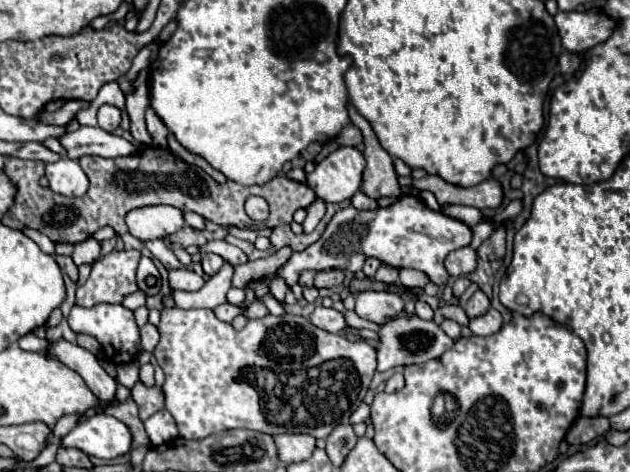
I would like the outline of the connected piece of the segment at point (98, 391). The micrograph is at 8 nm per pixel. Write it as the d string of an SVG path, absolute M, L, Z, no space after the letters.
M61 339L57 343L51 343L49 345L49 353L53 353L69 369L79 373L83 377L83 381L87 383L87 387L93 391L93 395L99 401L103 401L103 403L111 403L113 401L117 383L99 365L99 361L95 359L93 353L89 353L87 349L83 349L79 345L73 345L73 343L65 341L65 339Z

